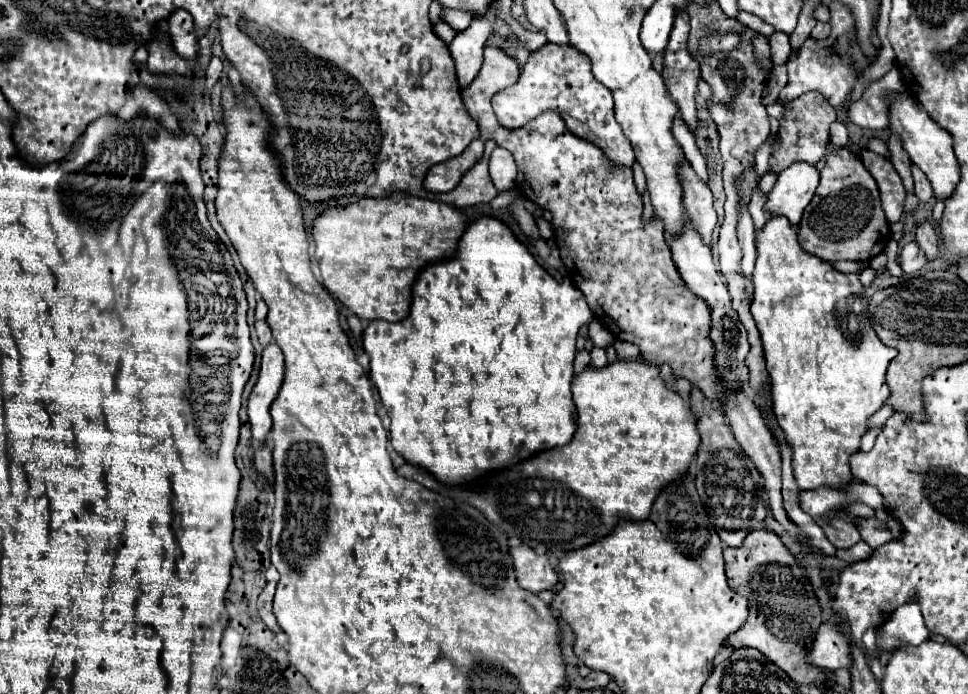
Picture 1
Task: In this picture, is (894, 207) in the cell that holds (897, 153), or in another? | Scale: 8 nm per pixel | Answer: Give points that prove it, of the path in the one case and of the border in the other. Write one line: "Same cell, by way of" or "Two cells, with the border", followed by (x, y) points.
Two cells, with the border (889, 158), (890, 162), (892, 162), (893, 164), (893, 167), (896, 169), (896, 172), (898, 172), (900, 178), (902, 179), (907, 195)

